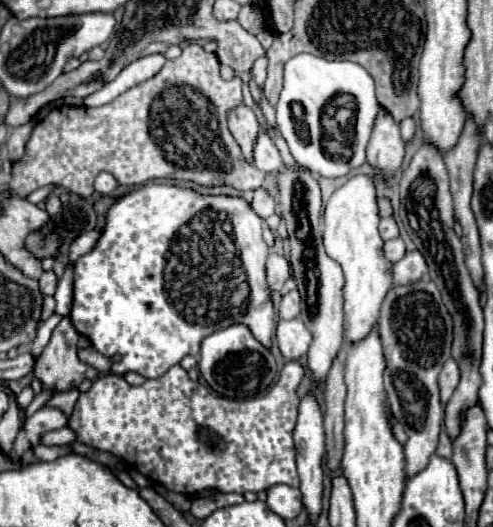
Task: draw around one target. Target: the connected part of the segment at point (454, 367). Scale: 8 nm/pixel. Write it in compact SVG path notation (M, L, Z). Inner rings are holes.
M450 358L450 360L444 364L444 368L442 368L440 376L438 376L442 404L446 404L446 402L450 400L452 392L454 392L454 390L456 390L456 386L458 386L458 380L460 380L460 368L458 368L458 364Z

